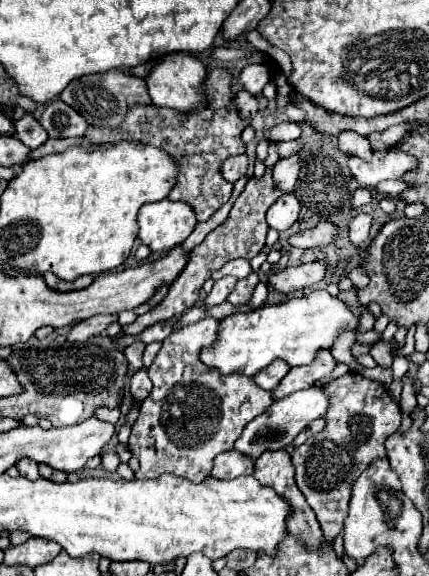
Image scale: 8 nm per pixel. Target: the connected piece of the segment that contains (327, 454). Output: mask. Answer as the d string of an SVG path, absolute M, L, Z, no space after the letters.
M345 373L325 381L323 391L329 395L327 425L321 433L295 447L291 459L297 487L305 495L309 507L317 513L325 539L335 541L343 529L343 519L347 517L353 483L373 459L385 457L385 439L399 429L401 409L381 383L365 379L359 373Z

